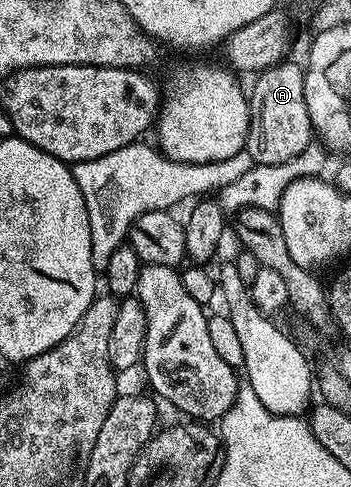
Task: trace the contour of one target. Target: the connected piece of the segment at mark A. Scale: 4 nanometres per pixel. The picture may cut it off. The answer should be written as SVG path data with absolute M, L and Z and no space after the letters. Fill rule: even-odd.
M277 63L254 77L255 93L252 91L249 96L252 113L245 151L257 164L277 166L289 162L289 158L297 158L313 142L311 119L305 106L305 68L302 63L287 63Z

